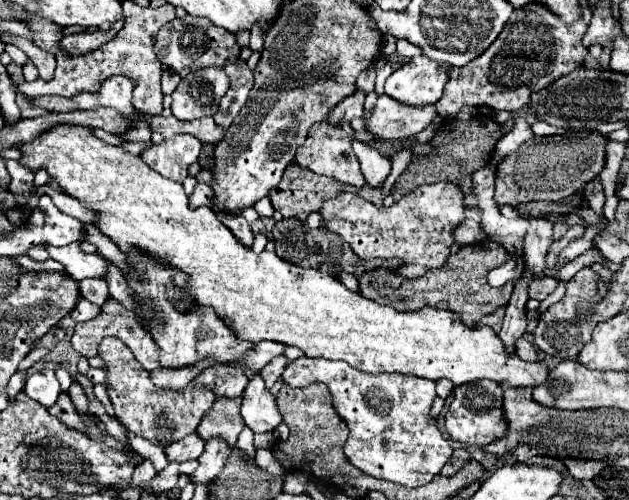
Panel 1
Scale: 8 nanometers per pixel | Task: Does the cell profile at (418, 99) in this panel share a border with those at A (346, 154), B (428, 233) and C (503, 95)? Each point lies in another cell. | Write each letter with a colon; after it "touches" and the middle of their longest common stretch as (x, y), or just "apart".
A: apart
B: apart
C: touches (445, 86)

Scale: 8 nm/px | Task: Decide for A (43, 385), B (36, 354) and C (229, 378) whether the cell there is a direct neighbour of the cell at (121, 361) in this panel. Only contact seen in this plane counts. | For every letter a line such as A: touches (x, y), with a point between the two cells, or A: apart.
A: apart
B: apart
C: touches (206, 386)

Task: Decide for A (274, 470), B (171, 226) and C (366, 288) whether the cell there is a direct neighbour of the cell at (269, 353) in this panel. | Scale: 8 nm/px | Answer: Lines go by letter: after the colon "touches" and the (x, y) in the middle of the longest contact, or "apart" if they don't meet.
A: apart
B: touches (274, 341)
C: apart

